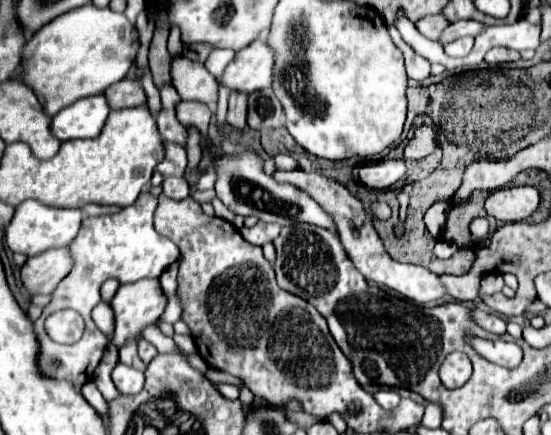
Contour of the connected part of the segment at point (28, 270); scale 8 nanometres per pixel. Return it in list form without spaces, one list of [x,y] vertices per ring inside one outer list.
[[[68,248],[46,250],[38,256],[26,260],[20,268],[20,278],[28,294],[52,294],[58,282],[70,272],[70,254]]]

